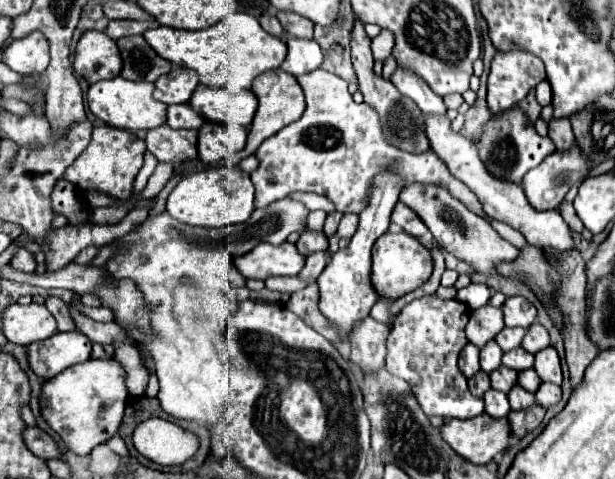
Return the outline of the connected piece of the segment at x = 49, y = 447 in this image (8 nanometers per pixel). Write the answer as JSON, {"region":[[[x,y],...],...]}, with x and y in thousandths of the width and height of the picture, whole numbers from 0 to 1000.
{"region":[[[46,889],[42,902],[39,902],[39,923],[42,931],[49,935],[52,948],[72,956],[72,960],[81,960],[81,956],[101,956],[94,931],[88,927],[88,919],[65,894],[59,889]]]}

